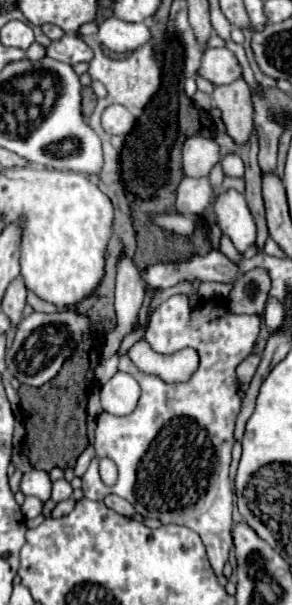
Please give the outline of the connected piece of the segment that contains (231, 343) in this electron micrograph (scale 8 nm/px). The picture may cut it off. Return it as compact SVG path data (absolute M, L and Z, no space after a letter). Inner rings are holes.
M170 297L164 301L150 317L150 327L144 335L144 339L152 345L156 353L176 353L184 347L192 347L198 351L200 365L192 373L192 377L186 383L164 383L158 375L148 375L140 371L128 357L120 359L118 371L126 371L142 387L142 397L138 401L138 407L134 413L128 417L112 417L110 413L102 413L98 417L98 427L96 427L96 459L92 459L86 475L82 477L82 491L84 497L88 499L104 499L106 495L114 493L130 501L142 517L152 517L158 519L160 523L176 523L176 525L186 525L194 529L208 551L210 565L216 575L222 575L224 563L228 561L230 549L232 549L232 503L234 503L234 493L230 485L230 451L234 445L234 423L242 407L242 397L238 397L238 389L234 385L234 369L236 365L252 353L254 341L260 331L260 317L248 317L240 315L236 317L234 313L228 313L224 309L226 305L214 305L206 303L204 307L190 309L188 297ZM108 457L118 465L118 481L116 485L108 487L100 481L98 475L98 459Z

